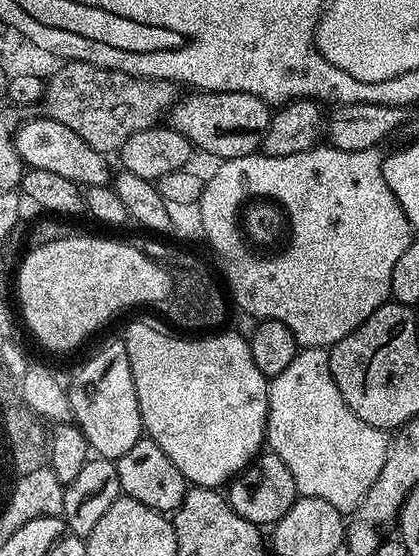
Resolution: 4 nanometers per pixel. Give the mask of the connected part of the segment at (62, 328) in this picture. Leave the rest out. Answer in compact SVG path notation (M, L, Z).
M77 234L29 250L17 272L17 296L21 299L21 312L25 315L26 326L43 347L65 352L83 343L100 324L107 323L124 308L133 308L136 304L160 305L168 301L171 287L168 271L152 255L149 256L144 256L139 249L121 240Z

